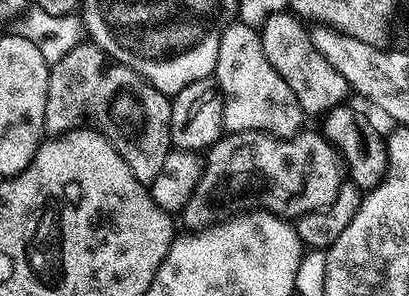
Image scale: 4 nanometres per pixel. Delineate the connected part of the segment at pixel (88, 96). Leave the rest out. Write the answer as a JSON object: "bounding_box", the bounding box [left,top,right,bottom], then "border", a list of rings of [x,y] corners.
{"bounding_box":[45,42,172,174],"border":[[[92,42],[78,44],[51,65],[48,97],[45,98],[45,128],[46,132],[58,135],[75,127],[70,120],[80,120],[98,130],[117,129],[119,118],[112,113],[117,110],[118,95],[127,96],[136,107],[142,111],[140,121],[145,127],[144,142],[139,148],[136,158],[136,170],[143,174],[153,174],[160,170],[164,158],[172,151],[170,143],[170,101],[167,93],[156,90],[147,84],[141,76],[137,76],[131,68],[123,64],[111,63],[102,49]]]}

